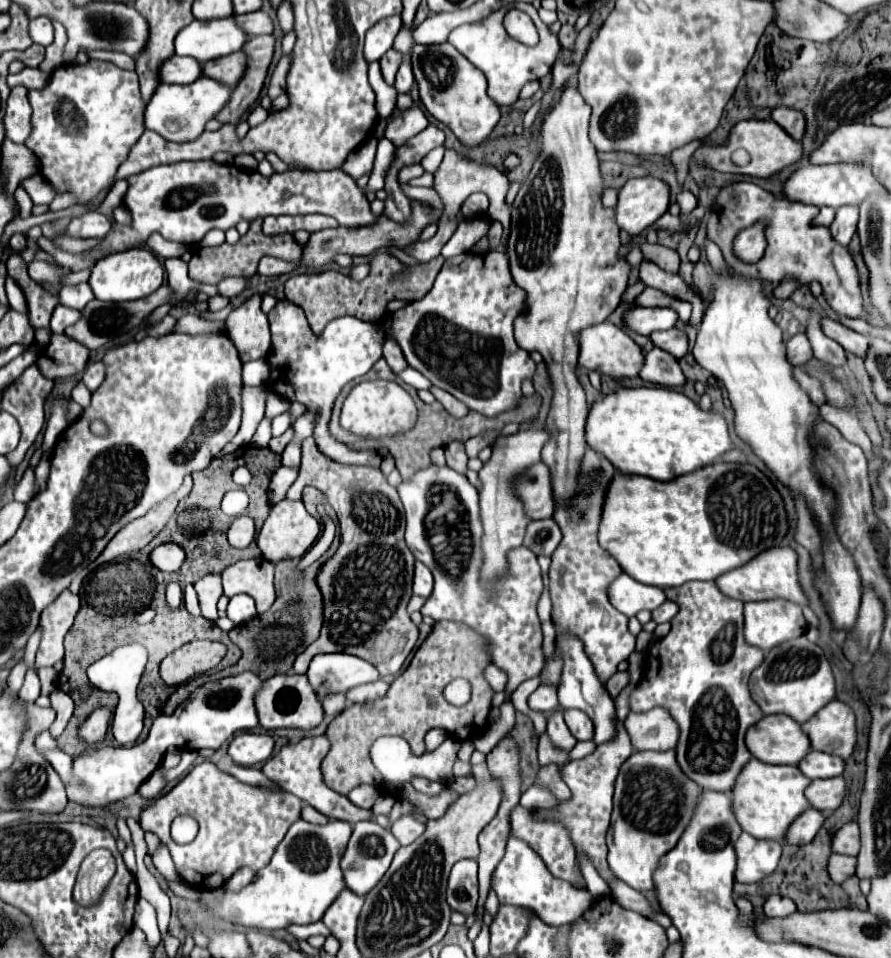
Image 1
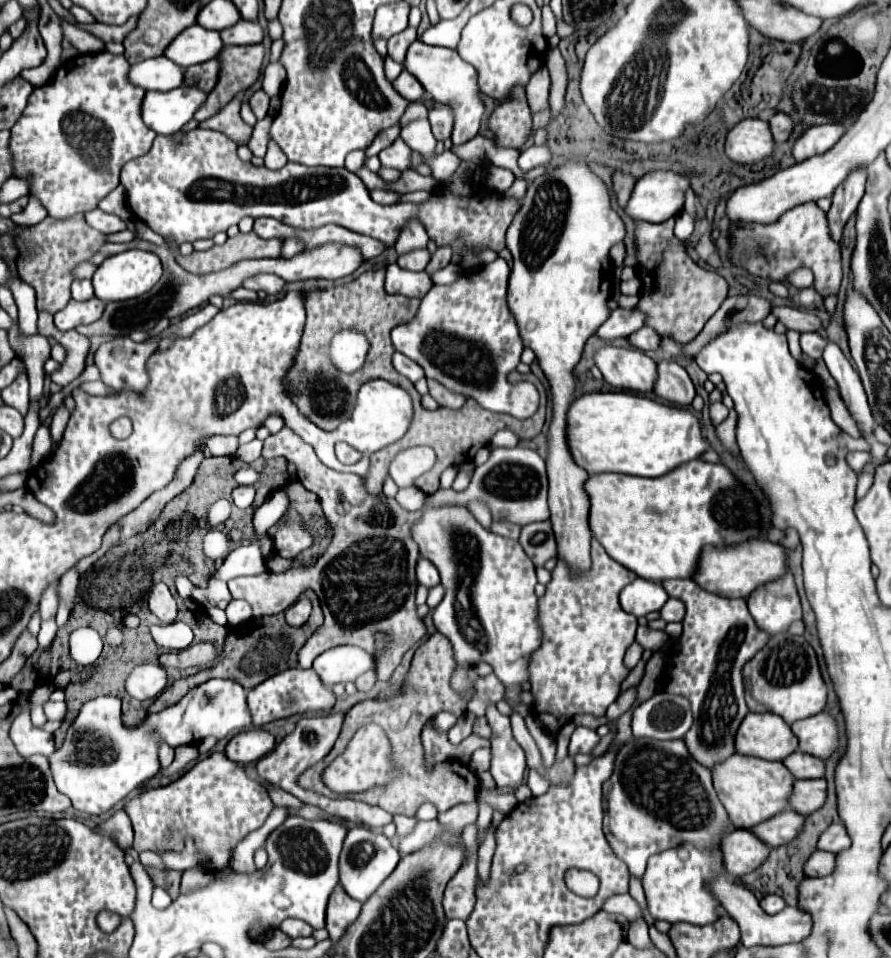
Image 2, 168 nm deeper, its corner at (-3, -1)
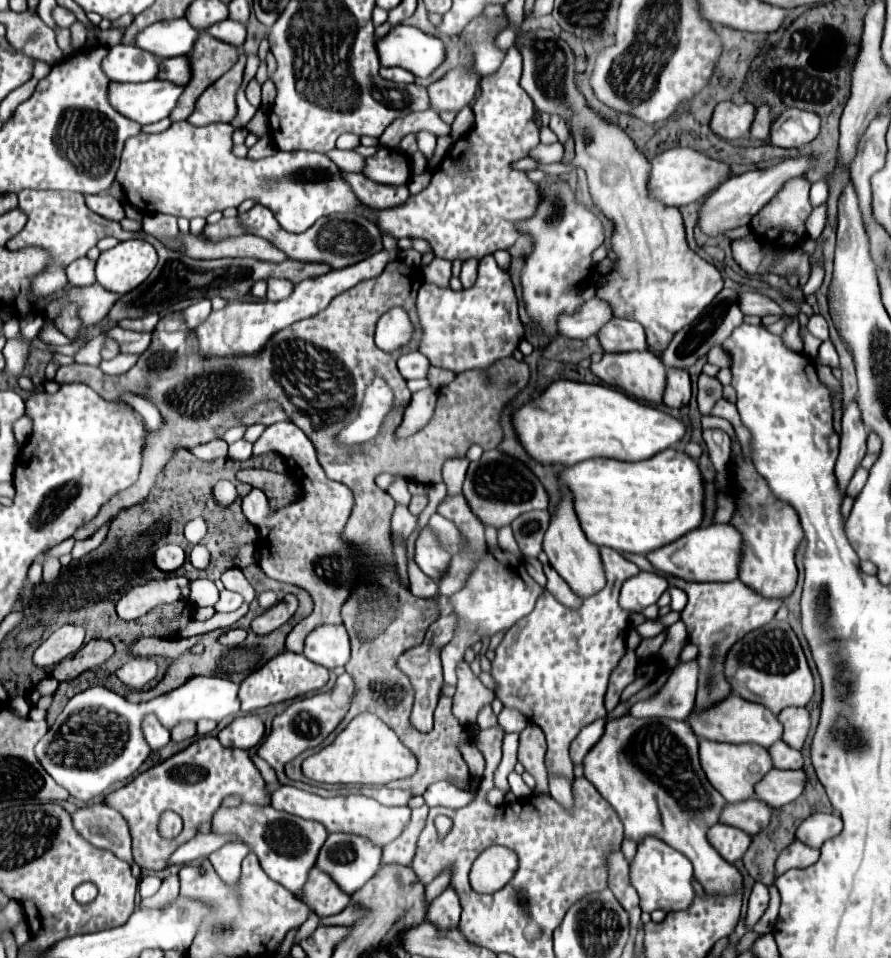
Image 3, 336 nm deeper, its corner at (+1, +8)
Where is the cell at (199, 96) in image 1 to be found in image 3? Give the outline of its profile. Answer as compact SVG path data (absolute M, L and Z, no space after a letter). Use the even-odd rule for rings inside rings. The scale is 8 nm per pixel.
M164 80L140 84L110 82L108 86L108 98L114 110L138 124L152 124L166 118L176 106L180 94L182 86Z

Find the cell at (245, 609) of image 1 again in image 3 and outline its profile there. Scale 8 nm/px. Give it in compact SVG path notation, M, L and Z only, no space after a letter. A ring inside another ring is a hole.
M222 590L218 602L214 604L216 612L232 612L242 604L242 596L238 592L230 592L230 590Z

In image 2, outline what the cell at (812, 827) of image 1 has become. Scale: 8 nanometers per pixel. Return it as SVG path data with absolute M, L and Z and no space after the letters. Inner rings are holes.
M782 811L766 823L752 827L752 833L756 833L766 845L780 847L782 843L790 843L790 839L794 839L794 835L802 831L802 823L806 823L804 815L796 811Z

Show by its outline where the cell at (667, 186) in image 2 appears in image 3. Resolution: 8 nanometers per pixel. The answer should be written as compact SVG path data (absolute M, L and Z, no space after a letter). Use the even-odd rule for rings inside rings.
M670 148L652 160L652 174L648 184L650 184L650 194L654 198L662 200L668 206L680 208L708 196L728 176L730 176L730 166L726 162L712 160L706 154L696 152L692 148Z

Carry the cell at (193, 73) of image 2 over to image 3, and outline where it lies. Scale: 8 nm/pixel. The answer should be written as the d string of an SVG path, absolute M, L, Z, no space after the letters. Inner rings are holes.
M186 56L160 60L160 66L162 66L162 70L158 70L158 80L176 82L178 86L188 84L188 80L190 80L190 64L188 64Z

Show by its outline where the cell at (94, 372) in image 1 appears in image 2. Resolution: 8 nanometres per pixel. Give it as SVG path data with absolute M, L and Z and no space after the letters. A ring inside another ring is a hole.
M154 335L150 337L148 341L144 343L136 343L132 341L130 337L116 337L114 341L106 341L100 345L100 349L94 353L94 361L96 361L96 367L100 369L100 379L112 387L112 389L124 389L126 385L134 391L142 391L148 383L148 375L146 375L146 359L156 351L160 343L160 335Z

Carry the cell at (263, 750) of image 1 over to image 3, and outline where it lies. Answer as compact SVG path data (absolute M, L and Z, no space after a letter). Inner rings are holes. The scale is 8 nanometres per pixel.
M256 714L236 718L218 734L222 746L242 748L242 750L254 748L256 744L262 742L262 738L264 738L264 722Z

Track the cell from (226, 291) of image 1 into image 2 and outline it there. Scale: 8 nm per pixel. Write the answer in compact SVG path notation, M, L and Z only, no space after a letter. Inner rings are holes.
M260 273L260 275L248 277L242 285L244 285L246 289L252 289L252 291L266 291L268 295L278 295L278 293L282 293L282 291L284 291L286 281L282 281L282 279L280 279L280 277L276 277L276 275Z

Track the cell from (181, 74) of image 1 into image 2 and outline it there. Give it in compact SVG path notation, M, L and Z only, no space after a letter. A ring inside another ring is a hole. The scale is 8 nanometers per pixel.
M162 55L132 65L128 79L144 89L170 91L184 83L184 69Z

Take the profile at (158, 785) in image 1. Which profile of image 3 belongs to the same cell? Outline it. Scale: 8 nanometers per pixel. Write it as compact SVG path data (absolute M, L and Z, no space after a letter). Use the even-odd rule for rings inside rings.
M178 722L172 728L172 740L174 742L182 742L182 740L190 740L196 736L196 724L194 722Z

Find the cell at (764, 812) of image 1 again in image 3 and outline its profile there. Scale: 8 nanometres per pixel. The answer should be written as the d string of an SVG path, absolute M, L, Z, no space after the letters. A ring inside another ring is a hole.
M700 740L700 764L708 782L726 798L726 802L742 802L754 796L754 784L772 768L770 754L758 744L726 744Z

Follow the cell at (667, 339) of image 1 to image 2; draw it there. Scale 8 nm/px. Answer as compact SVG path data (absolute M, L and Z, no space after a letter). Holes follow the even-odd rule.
M642 327L640 331L632 333L628 339L630 339L630 345L636 347L636 349L640 349L640 351L658 349L660 343L662 343L662 337L652 327Z

